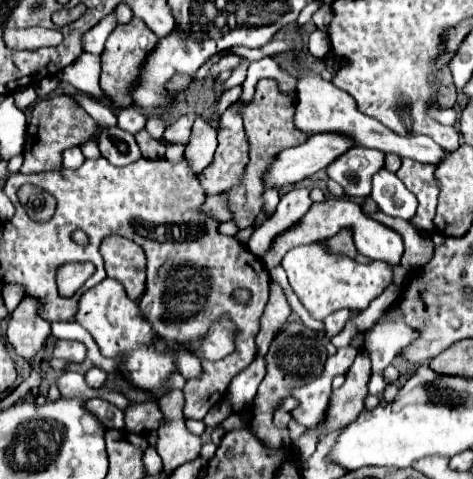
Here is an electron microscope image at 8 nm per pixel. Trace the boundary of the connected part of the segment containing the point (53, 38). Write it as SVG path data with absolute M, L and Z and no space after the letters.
M43 27L24 29L6 29L3 34L5 44L14 49L37 49L44 46L56 46L63 40L59 30Z

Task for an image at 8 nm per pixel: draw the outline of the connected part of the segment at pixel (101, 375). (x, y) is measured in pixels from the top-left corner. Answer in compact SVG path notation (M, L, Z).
M92 368L88 374L86 374L86 384L90 386L90 388L100 388L102 384L104 384L104 380L106 380L106 372L102 372L102 370L96 370L96 368Z

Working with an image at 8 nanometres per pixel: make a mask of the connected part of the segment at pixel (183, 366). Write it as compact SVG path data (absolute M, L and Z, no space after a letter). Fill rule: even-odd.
M178 350L176 352L176 364L178 364L178 370L180 374L190 380L190 378L198 378L200 372L202 372L202 366L200 366L200 360L194 358L190 352L186 350Z

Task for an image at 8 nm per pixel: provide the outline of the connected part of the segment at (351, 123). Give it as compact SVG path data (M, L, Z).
M294 62L294 68L300 72L298 84L296 84L296 128L306 132L308 136L320 134L320 132L340 132L350 138L354 138L360 146L366 148L378 148L382 152L394 152L400 158L410 158L416 162L426 162L426 164L440 164L444 158L448 158L448 150L442 150L432 138L428 136L398 136L396 132L384 128L378 120L364 116L358 108L356 102L350 94L344 90L338 90L332 82L320 78L318 74L306 70L302 64Z

